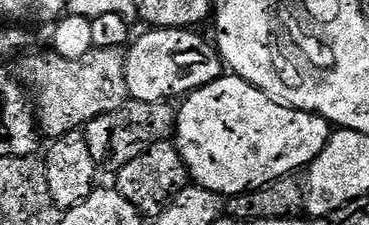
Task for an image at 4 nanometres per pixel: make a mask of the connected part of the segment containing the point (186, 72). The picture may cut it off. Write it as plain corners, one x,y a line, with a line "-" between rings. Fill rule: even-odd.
153,28
134,39
125,52
127,90
139,102
169,102
215,82
223,75
220,52
200,36
200,31
187,28

